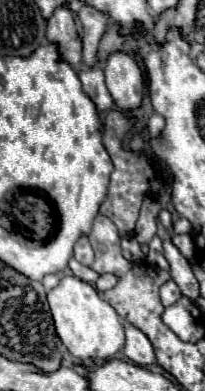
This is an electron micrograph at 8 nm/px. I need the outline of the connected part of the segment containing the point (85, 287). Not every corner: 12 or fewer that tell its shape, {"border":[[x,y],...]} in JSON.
{"border":[[90,283],[48,291],[60,341],[74,357],[108,361],[122,319]]}

